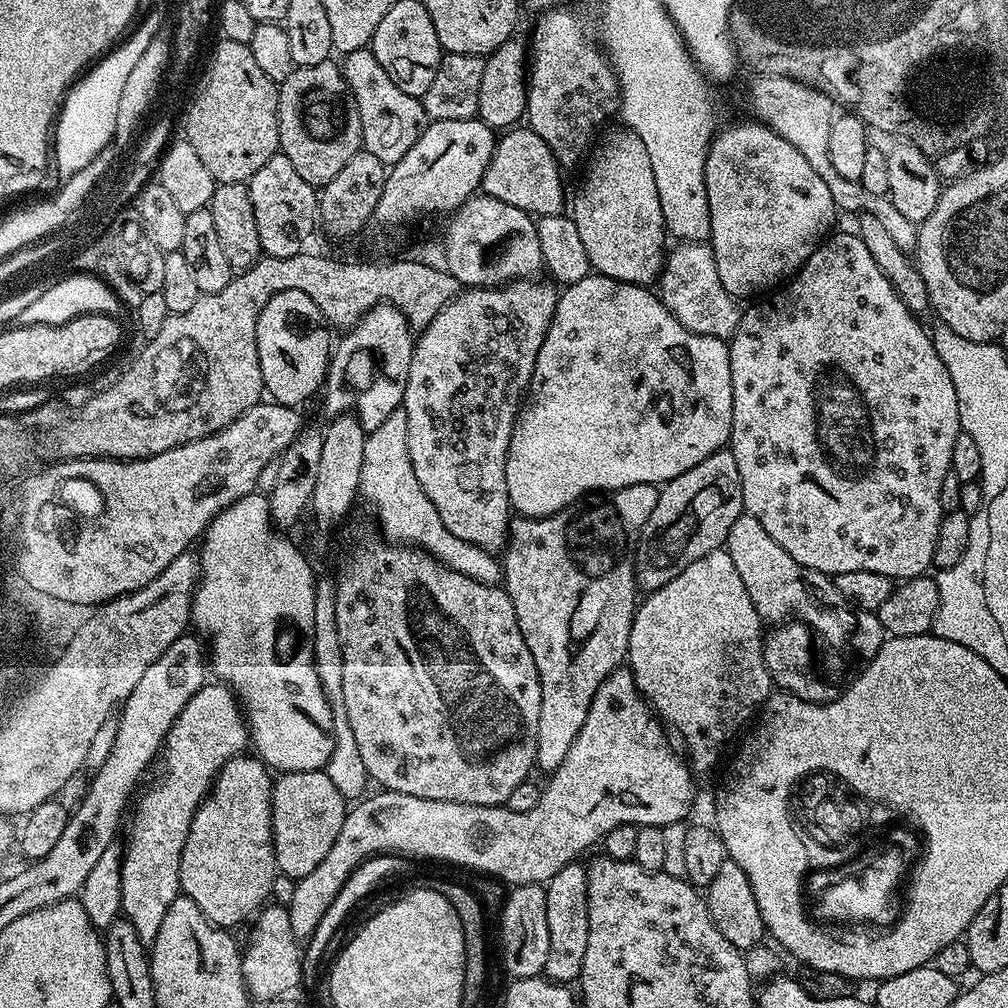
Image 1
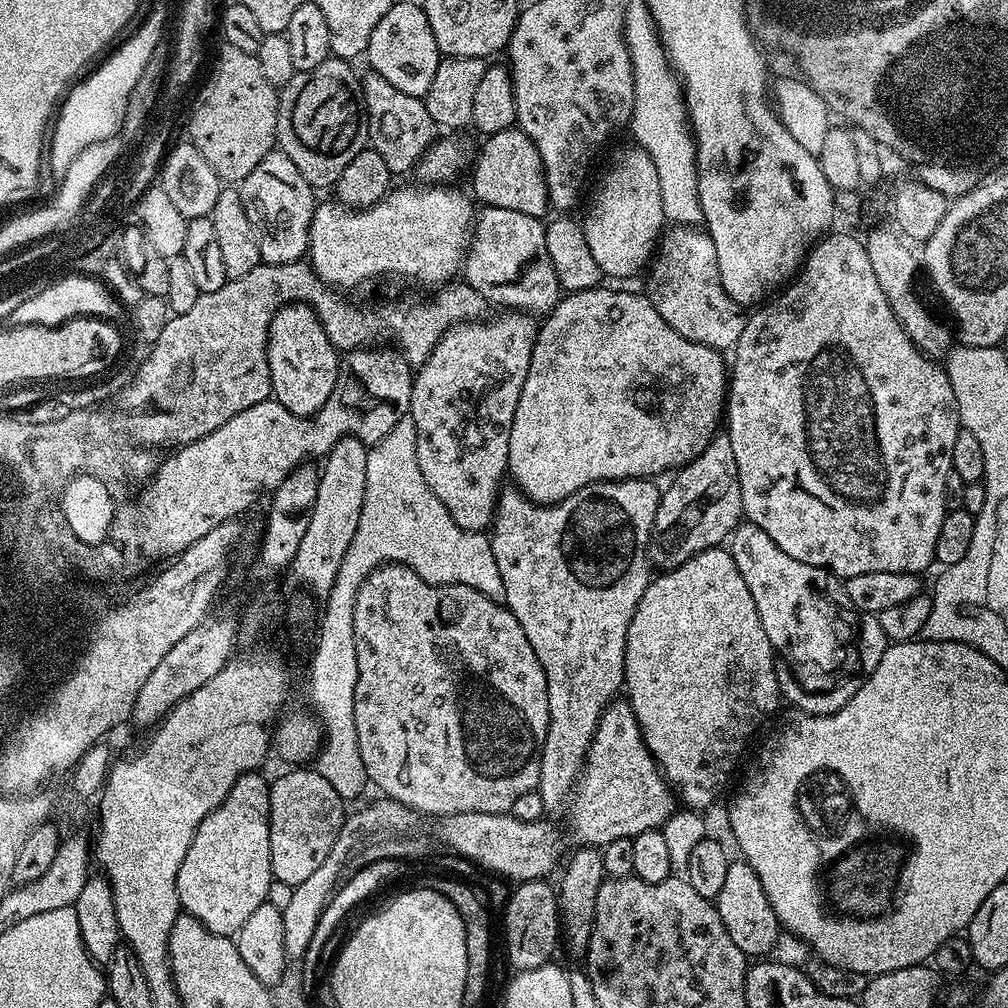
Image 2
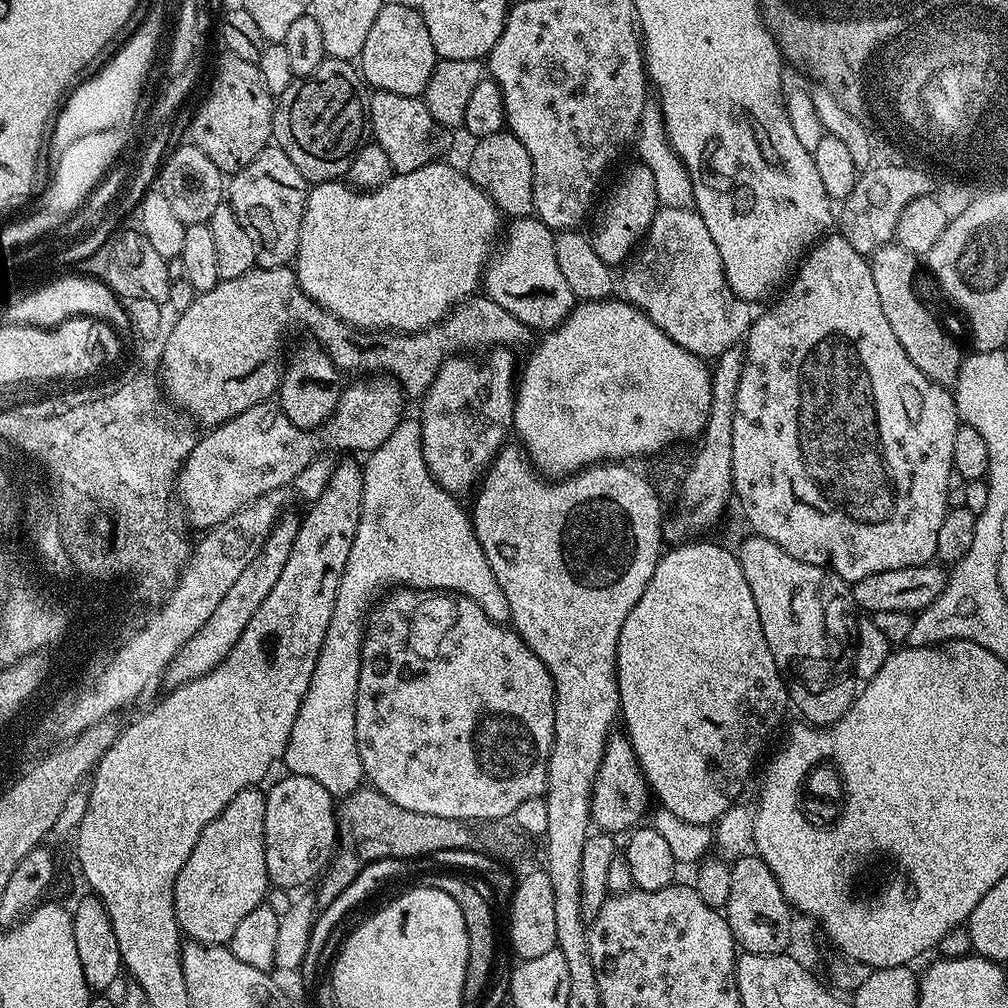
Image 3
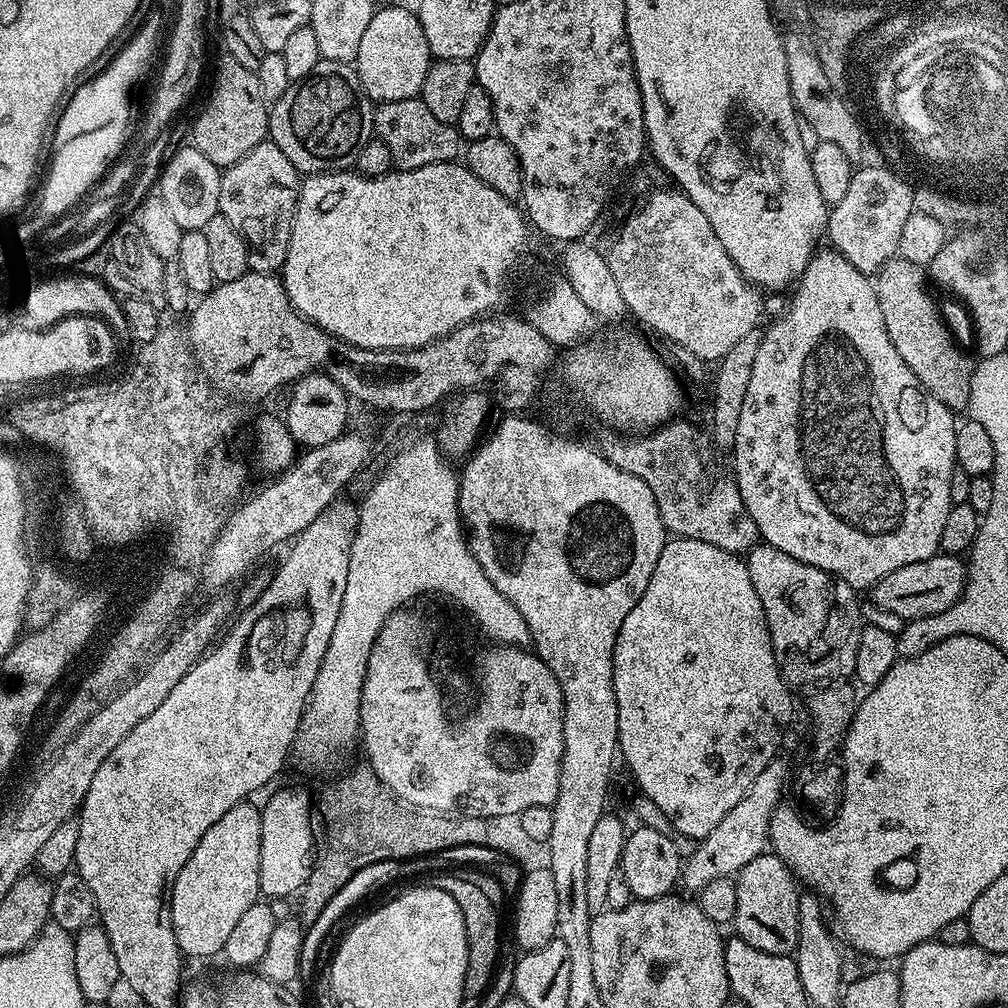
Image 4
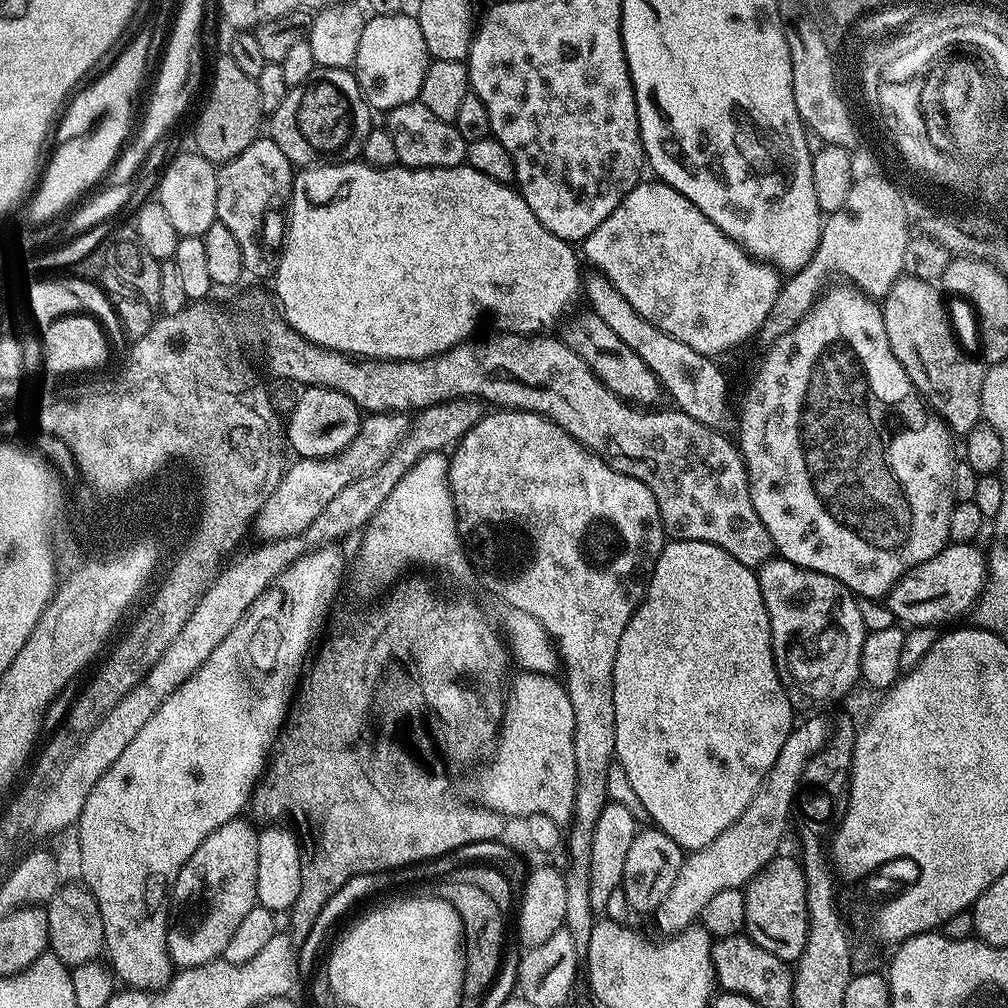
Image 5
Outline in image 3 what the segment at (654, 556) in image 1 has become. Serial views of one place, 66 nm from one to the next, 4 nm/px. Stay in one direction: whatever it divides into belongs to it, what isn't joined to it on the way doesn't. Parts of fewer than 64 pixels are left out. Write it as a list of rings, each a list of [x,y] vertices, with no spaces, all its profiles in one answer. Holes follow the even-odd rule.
[[[743,343],[722,350],[722,354],[715,357],[714,363],[711,365],[712,401],[710,402],[708,421],[698,440],[700,449],[697,450],[688,473],[679,481],[680,501],[676,504],[676,513],[669,520],[667,517],[662,524],[662,536],[669,545],[675,546],[691,541],[693,538],[703,537],[700,535],[707,528],[714,527],[723,518],[728,503],[733,503],[734,402],[738,394],[738,382],[742,382],[743,365]]]

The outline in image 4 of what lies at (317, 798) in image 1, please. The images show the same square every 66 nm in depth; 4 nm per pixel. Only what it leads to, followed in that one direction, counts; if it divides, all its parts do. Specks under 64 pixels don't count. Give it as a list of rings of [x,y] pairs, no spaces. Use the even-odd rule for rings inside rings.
[[[280,788],[265,804],[260,808],[260,817],[262,818],[262,850],[260,851],[260,890],[265,897],[268,896],[292,896],[303,889],[304,884],[308,881],[308,875],[314,863],[314,844],[312,848],[312,816],[314,820],[314,800],[307,796],[300,788]]]

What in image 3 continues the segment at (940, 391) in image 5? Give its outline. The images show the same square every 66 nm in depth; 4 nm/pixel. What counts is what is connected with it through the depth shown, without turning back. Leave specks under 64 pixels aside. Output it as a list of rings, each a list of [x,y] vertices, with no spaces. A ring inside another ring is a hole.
[[[889,242],[871,253],[870,263],[874,274],[874,286],[878,289],[878,298],[882,302],[882,311],[886,314],[886,322],[890,322],[890,330],[902,342],[902,350],[906,350],[906,358],[926,374],[935,384],[955,385],[962,359],[962,351],[944,333],[944,328],[932,317],[932,312],[916,297],[912,289],[912,279],[916,276],[918,258],[910,250],[900,244]]]

